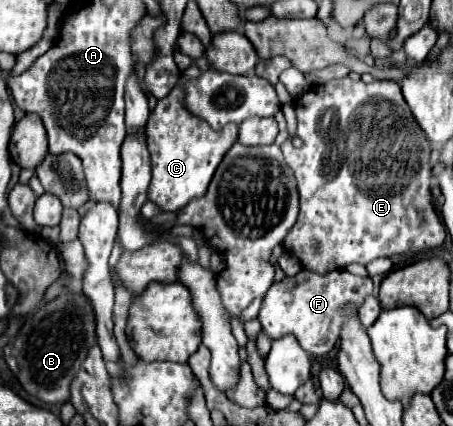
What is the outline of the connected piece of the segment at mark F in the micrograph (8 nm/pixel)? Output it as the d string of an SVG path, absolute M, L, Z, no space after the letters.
M300 270L296 276L286 276L284 280L270 286L258 318L262 322L262 330L272 340L284 334L294 334L300 346L310 356L324 356L334 348L336 340L340 338L340 326L344 322L342 306L354 304L356 308L360 308L364 298L370 294L372 280L368 276L354 276L346 270L328 272L328 276L316 276L316 272Z

